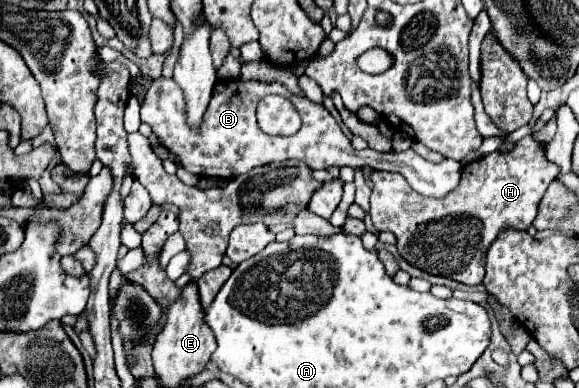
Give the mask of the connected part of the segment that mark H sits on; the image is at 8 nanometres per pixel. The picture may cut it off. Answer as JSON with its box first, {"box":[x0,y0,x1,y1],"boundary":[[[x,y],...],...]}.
{"box":[370,135,560,285],"boundary":[[[532,135],[520,139],[510,151],[494,151],[462,167],[460,183],[456,191],[450,191],[444,199],[424,197],[412,187],[400,173],[374,171],[372,173],[372,197],[370,197],[370,215],[378,231],[392,231],[398,239],[400,255],[414,267],[456,279],[460,283],[478,285],[484,279],[484,259],[490,243],[494,241],[494,231],[502,227],[528,229],[538,213],[538,203],[548,189],[548,185],[560,175],[560,167],[546,159],[546,147],[542,141],[536,141]]]}

